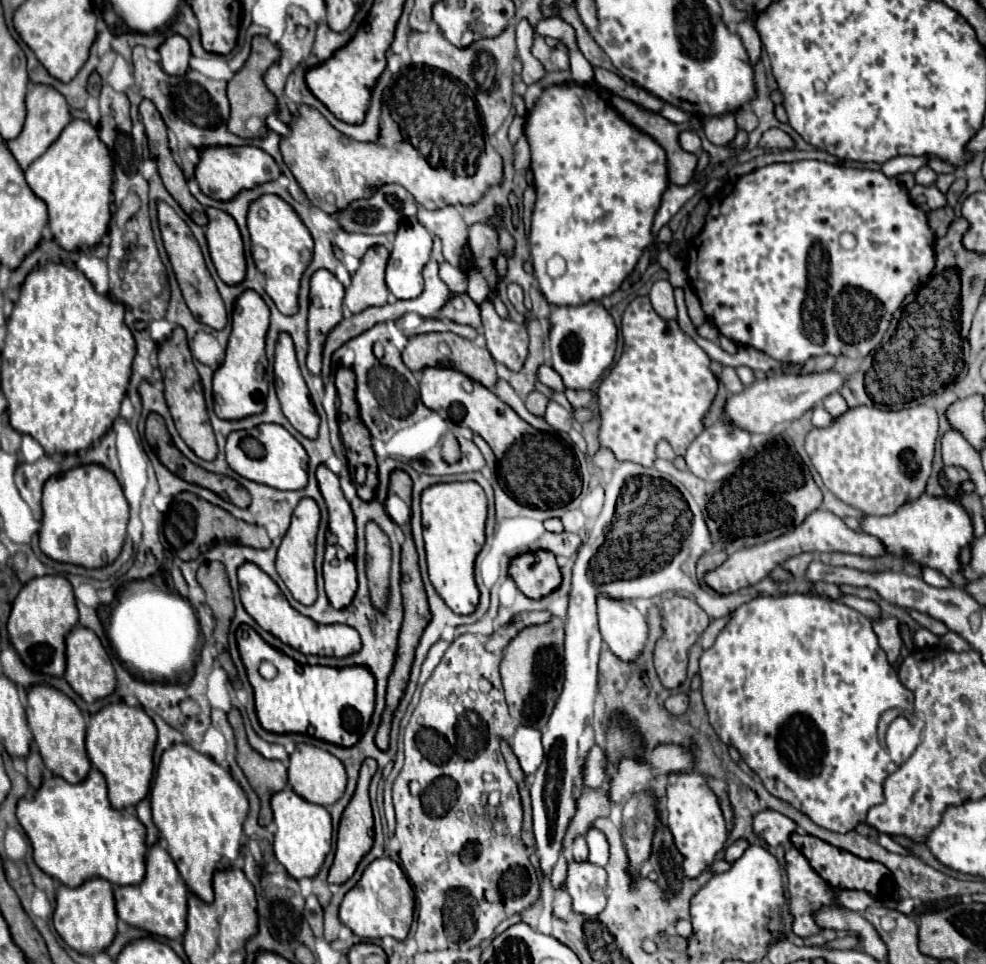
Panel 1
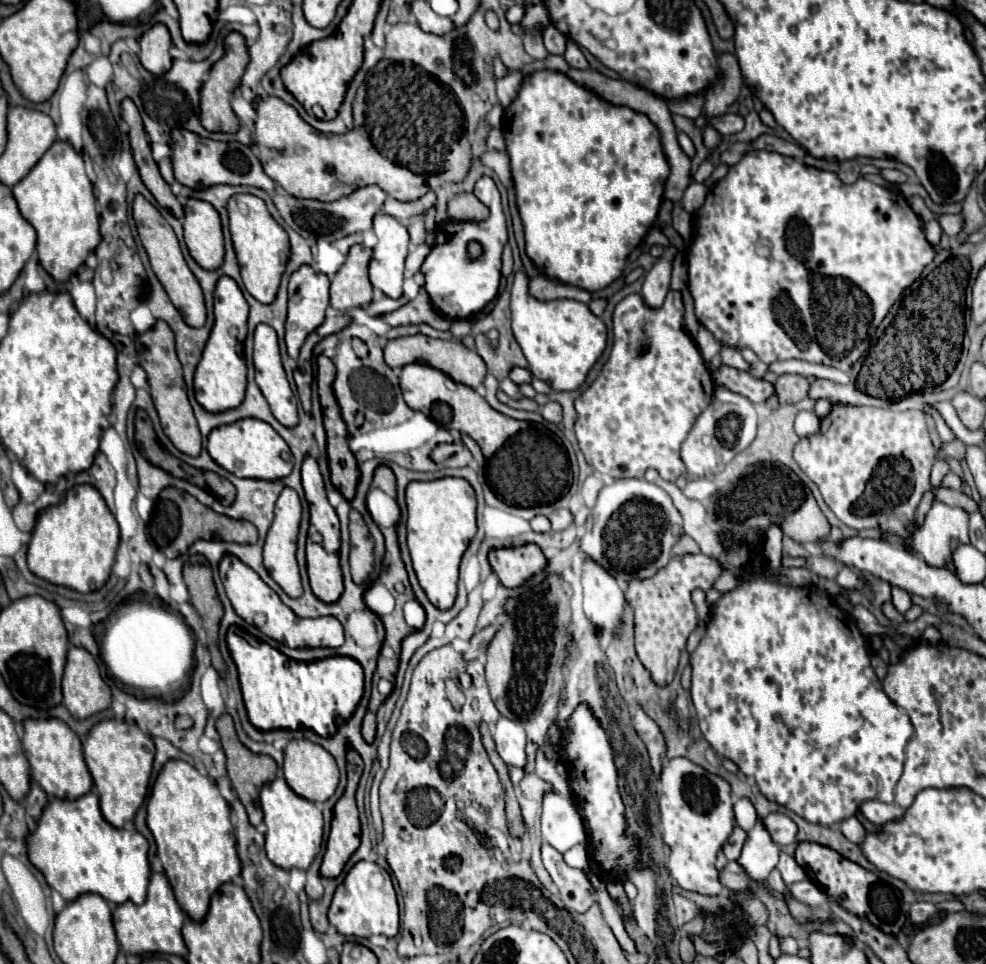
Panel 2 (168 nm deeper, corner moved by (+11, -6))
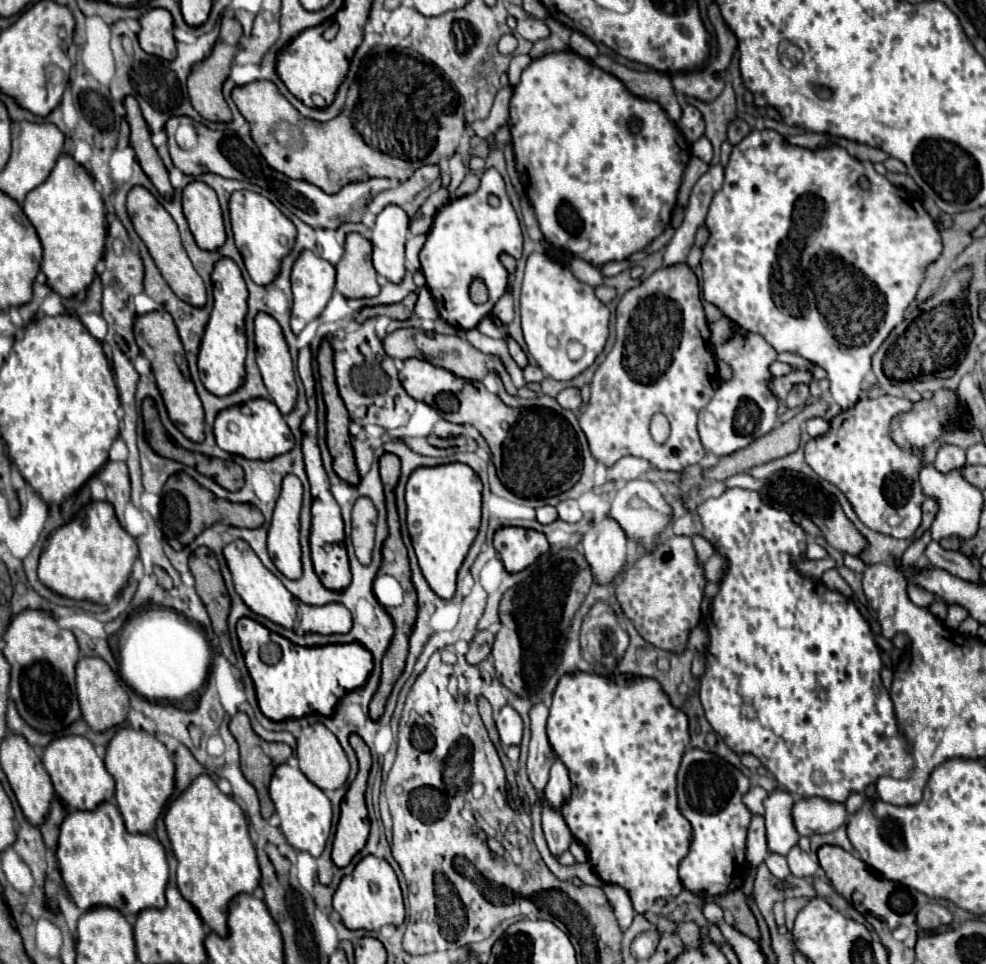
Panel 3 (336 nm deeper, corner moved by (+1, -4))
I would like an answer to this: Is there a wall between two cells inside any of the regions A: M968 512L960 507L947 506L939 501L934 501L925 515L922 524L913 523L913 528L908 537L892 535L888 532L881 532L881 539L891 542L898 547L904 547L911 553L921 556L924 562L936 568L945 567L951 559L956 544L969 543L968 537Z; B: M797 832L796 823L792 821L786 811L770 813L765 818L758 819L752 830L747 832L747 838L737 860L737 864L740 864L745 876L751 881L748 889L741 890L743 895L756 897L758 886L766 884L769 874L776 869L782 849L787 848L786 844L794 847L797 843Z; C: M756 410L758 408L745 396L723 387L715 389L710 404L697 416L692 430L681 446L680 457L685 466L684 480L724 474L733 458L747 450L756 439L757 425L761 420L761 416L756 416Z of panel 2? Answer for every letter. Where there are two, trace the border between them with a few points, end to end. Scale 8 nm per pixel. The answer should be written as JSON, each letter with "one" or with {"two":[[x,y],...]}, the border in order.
{"A":"one","B":{"two":[[763,819],[762,823],[771,839],[782,848]]},"C":"one"}

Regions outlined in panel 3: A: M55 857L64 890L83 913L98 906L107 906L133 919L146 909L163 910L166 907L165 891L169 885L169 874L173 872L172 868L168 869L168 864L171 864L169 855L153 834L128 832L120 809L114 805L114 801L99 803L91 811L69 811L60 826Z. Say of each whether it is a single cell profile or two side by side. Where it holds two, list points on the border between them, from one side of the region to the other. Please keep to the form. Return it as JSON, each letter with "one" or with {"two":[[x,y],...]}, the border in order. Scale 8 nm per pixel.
{"A":"one"}

